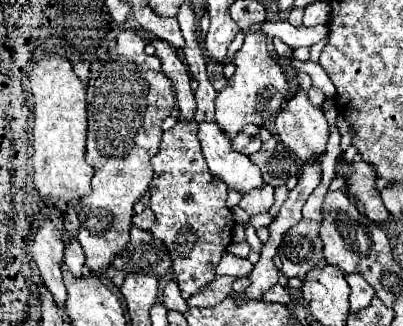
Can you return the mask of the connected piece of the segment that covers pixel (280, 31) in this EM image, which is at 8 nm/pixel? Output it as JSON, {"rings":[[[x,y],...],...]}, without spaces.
{"rings":[[[264,22],[262,30],[270,38],[280,38],[284,44],[288,44],[294,50],[300,48],[300,46],[314,46],[324,36],[328,36],[326,24],[318,24],[318,26],[312,26],[312,28],[306,28],[306,26],[294,28],[288,22]]]}

